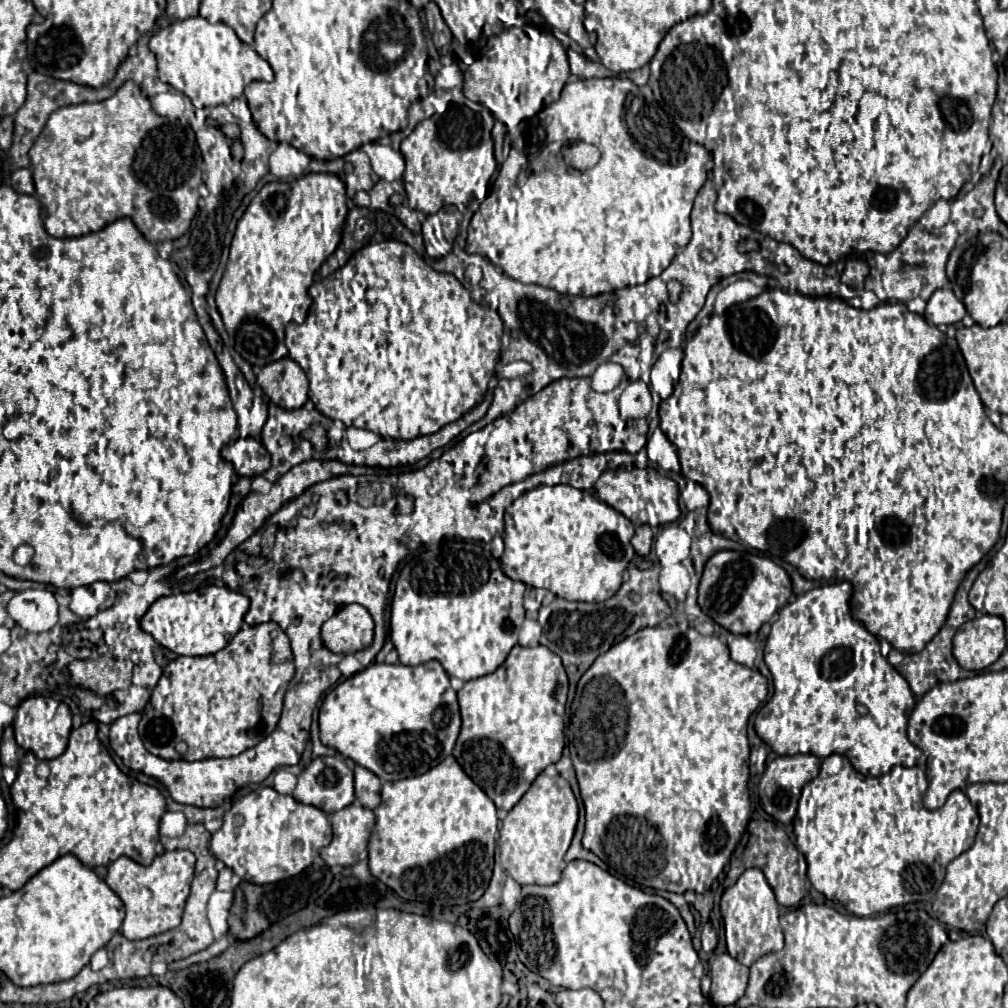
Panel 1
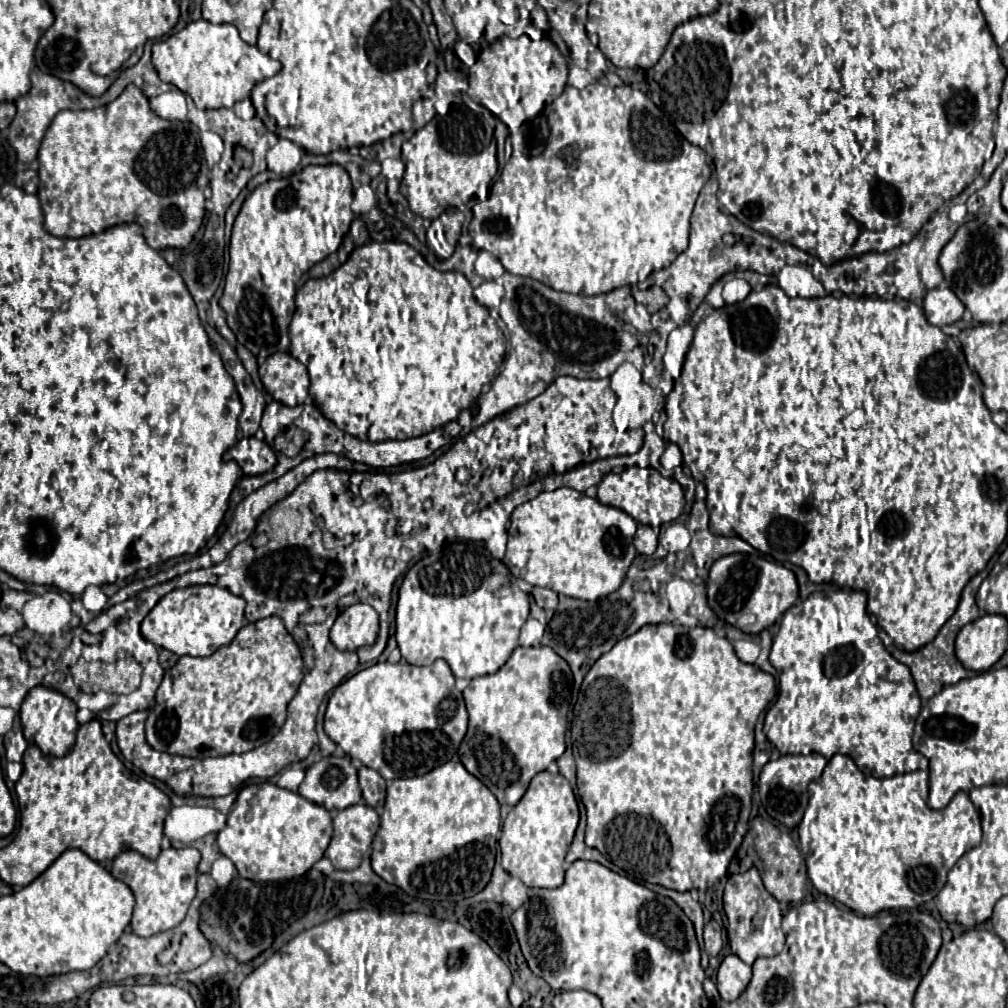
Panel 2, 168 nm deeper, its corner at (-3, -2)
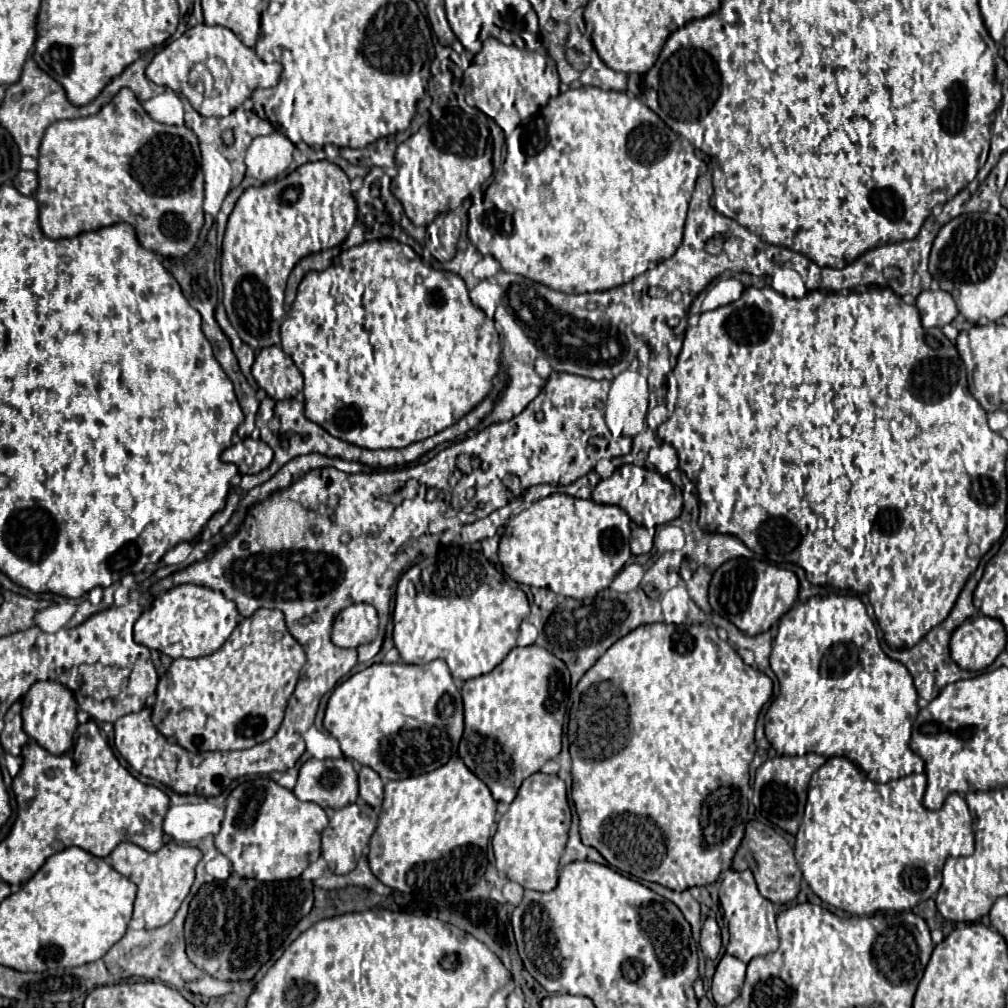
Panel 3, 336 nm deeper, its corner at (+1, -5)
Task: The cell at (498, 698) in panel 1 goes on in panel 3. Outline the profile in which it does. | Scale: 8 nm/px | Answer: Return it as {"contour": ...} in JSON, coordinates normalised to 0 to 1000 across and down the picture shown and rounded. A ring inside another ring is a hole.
{"contour":[[[534,640],[524,642],[510,642],[502,654],[490,662],[486,668],[464,674],[458,682],[460,693],[460,711],[462,723],[456,735],[454,749],[462,757],[462,761],[472,767],[488,785],[492,795],[508,797],[518,775],[528,767],[536,765],[536,761],[556,747],[556,733],[558,733],[558,719],[562,709],[565,689],[565,668],[552,650],[542,646]]]}

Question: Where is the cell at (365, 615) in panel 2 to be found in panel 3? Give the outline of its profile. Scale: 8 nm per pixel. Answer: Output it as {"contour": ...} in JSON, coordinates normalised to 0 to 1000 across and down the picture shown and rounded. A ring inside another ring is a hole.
{"contour":[[[351,598],[335,608],[329,624],[329,638],[335,642],[357,642],[371,636],[375,628],[373,604],[365,598]]]}

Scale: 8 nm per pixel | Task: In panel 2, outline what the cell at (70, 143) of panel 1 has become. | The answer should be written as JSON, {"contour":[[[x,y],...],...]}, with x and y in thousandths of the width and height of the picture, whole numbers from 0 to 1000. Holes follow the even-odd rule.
{"contour":[[[127,83],[125,89],[105,105],[93,109],[62,109],[56,113],[38,149],[38,165],[38,198],[46,214],[46,228],[58,236],[81,236],[115,222],[137,220],[143,226],[145,240],[153,248],[185,246],[204,212],[202,187],[206,185],[206,165],[196,131],[181,121],[155,115],[147,97],[133,83]]]}

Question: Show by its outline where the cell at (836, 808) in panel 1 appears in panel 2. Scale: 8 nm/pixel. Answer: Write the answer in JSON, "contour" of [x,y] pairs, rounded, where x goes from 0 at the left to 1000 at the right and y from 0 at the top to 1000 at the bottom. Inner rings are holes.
{"contour":[[[835,748],[825,750],[815,770],[802,780],[804,793],[791,820],[792,840],[800,851],[802,871],[808,881],[853,909],[867,909],[887,901],[907,901],[929,891],[938,877],[940,863],[954,847],[972,837],[974,821],[972,808],[958,786],[950,786],[935,804],[921,802],[920,787],[922,770],[919,764],[865,772],[857,770],[845,752]]]}

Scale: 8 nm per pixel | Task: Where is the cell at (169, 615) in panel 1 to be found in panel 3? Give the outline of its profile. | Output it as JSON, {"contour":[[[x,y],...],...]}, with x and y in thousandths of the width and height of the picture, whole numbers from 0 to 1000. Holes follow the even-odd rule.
{"contour":[[[177,580],[155,592],[151,602],[133,618],[133,636],[147,644],[161,646],[171,654],[202,652],[216,646],[236,620],[238,610],[230,596],[218,586],[198,580]]]}

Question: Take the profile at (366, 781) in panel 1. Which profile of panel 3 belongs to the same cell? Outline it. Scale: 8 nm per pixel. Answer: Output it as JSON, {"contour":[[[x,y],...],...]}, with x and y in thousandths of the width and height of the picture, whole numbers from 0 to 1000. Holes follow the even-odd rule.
{"contour":[[[359,761],[355,767],[355,777],[357,777],[357,793],[363,795],[367,801],[375,803],[379,799],[379,773],[373,765]]]}

